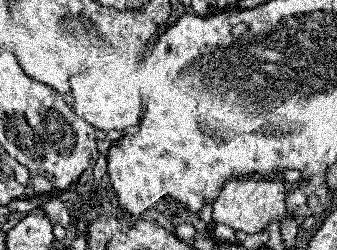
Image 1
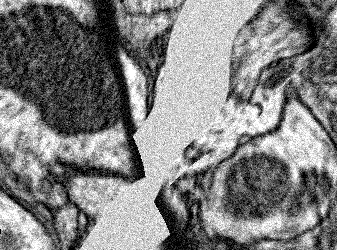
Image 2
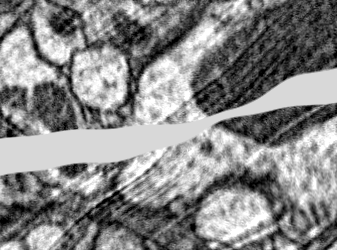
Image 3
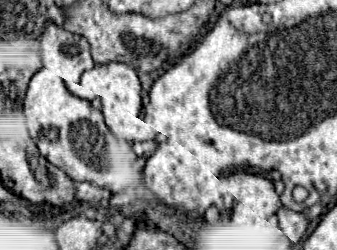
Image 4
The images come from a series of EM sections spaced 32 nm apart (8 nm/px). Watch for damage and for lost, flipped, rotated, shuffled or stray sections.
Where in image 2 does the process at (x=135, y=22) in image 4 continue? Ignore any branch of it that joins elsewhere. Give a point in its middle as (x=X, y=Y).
(x=239, y=66)

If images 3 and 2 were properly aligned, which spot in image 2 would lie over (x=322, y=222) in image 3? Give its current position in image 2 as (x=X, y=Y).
(x=23, y=186)

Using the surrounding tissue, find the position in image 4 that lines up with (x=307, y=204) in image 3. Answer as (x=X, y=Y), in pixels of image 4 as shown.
(x=308, y=181)

